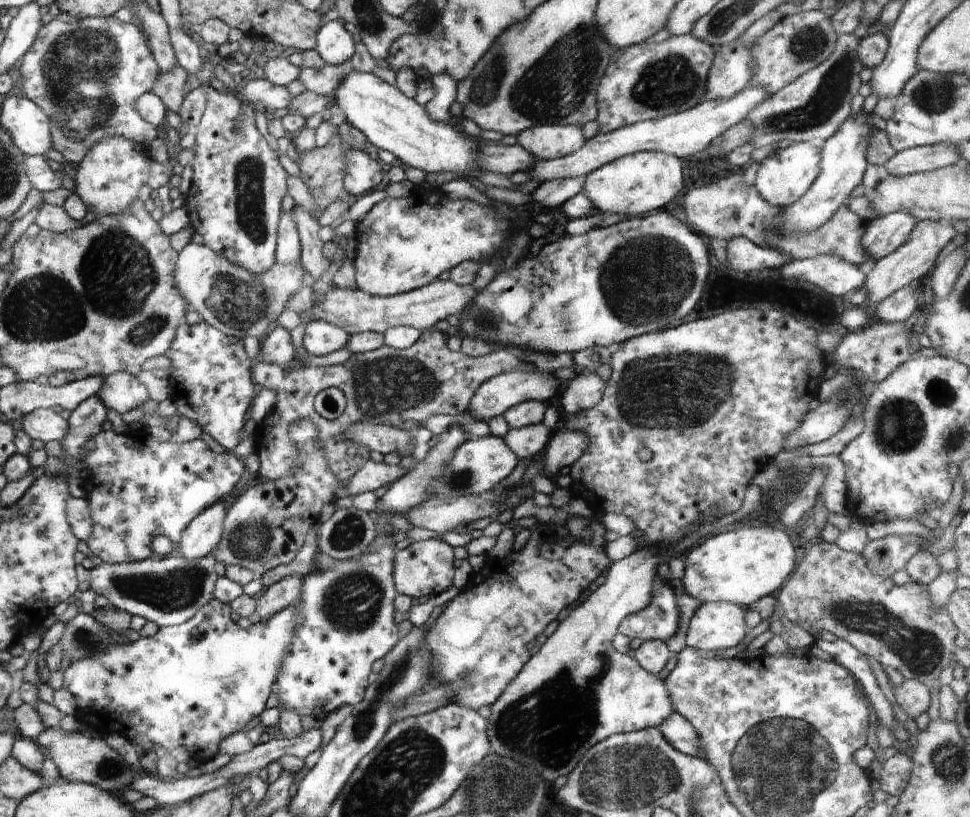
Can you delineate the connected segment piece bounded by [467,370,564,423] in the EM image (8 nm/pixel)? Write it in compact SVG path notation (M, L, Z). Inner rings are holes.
M506 371L493 376L490 380L483 382L470 399L467 411L476 420L489 422L494 416L503 415L506 410L526 401L542 401L548 403L554 396L559 386L564 382L558 380L553 374L541 371Z

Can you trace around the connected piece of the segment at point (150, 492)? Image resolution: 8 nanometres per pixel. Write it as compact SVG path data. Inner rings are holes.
M144 428L140 430L130 430L123 434L116 434L112 429L109 431L102 431L89 442L87 445L87 453L84 456L81 463L83 472L81 473L87 480L88 490L86 500L88 500L91 516L94 521L93 536L88 539L85 549L89 554L94 554L98 556L98 558L102 558L104 563L110 564L144 561L145 559L156 558L157 554L152 551L151 542L152 538L159 534L168 536L173 544L178 543L180 538L182 538L182 531L190 522L215 502L222 501L222 498L238 484L238 480L242 478L242 474L244 474L246 469L243 459L230 451L218 454L212 451L202 439L194 439L193 441L184 441L180 443L169 441L159 442L149 435Z

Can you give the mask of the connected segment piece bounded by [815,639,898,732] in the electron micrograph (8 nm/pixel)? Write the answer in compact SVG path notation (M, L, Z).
M837 639L833 642L816 640L815 646L828 652L835 662L848 669L848 672L854 676L861 688L864 698L872 704L872 708L876 711L879 725L882 724L893 732L898 722L894 717L891 703L884 697L882 689L876 683L876 678L870 670L868 656L866 657L865 654L862 654L844 639Z

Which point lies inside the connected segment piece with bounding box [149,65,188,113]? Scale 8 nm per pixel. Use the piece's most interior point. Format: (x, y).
(169, 86)

